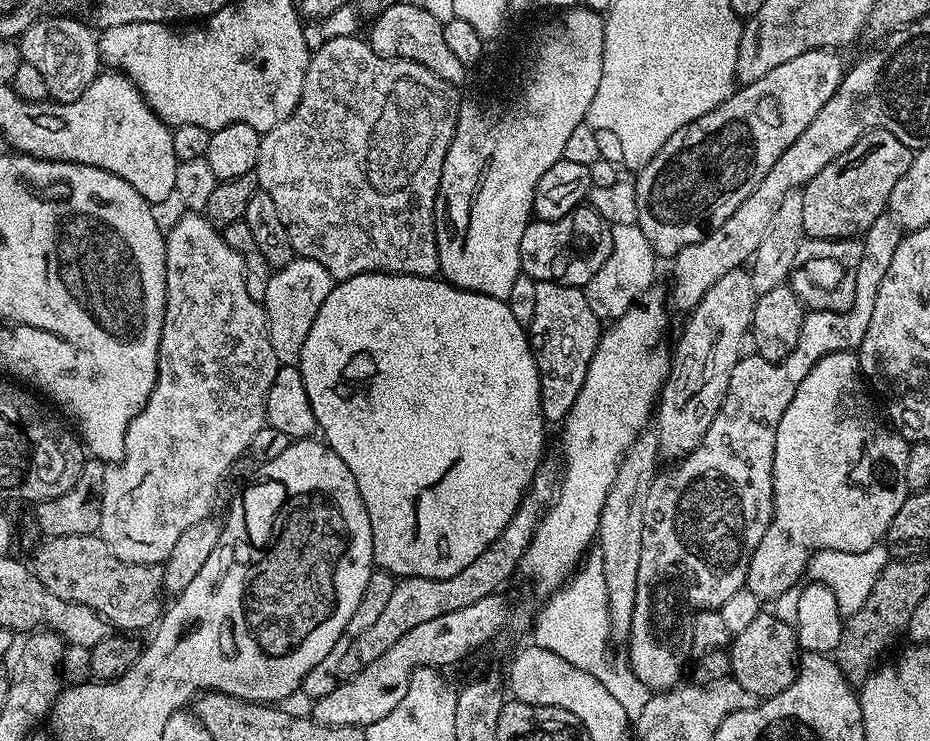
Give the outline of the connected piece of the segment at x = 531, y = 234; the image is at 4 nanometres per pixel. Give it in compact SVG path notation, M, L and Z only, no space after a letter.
M591 206L575 208L566 218L557 220L533 219L522 234L520 271L539 282L549 280L579 288L598 274L598 266L606 262L612 249L612 230Z

